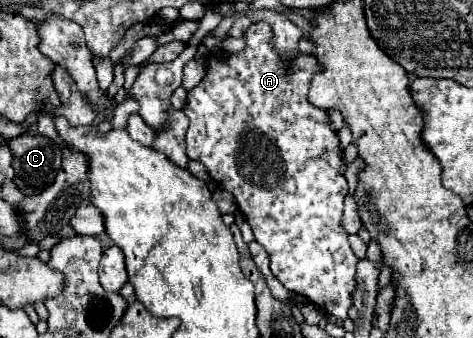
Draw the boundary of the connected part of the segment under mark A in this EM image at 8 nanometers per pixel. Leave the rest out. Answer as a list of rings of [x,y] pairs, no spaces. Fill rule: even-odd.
[[[258,22],[258,24],[252,24],[248,28],[248,32],[244,34],[246,38],[246,50],[240,52],[240,54],[234,54],[234,56],[228,56],[228,62],[220,62],[220,66],[212,66],[212,70],[206,72],[206,76],[202,78],[202,82],[192,88],[188,92],[188,102],[184,106],[184,114],[188,114],[188,120],[190,120],[190,128],[186,132],[186,154],[188,158],[192,160],[200,160],[210,176],[218,182],[220,188],[228,190],[238,208],[242,210],[242,214],[246,216],[248,224],[252,226],[252,232],[254,232],[254,240],[268,252],[270,256],[270,270],[274,272],[274,276],[292,292],[292,294],[300,294],[300,296],[306,296],[312,304],[316,304],[320,310],[324,312],[330,312],[334,314],[338,320],[346,320],[348,316],[348,310],[354,306],[354,290],[356,290],[356,254],[352,252],[350,248],[350,242],[348,242],[348,232],[344,230],[342,226],[342,210],[344,210],[344,198],[348,194],[348,182],[346,182],[346,162],[344,162],[344,150],[340,148],[340,138],[338,138],[338,132],[332,130],[330,126],[330,118],[328,118],[328,112],[318,108],[318,106],[312,106],[308,102],[308,90],[310,90],[310,82],[314,76],[322,74],[324,72],[324,66],[320,64],[320,60],[314,56],[314,54],[294,54],[290,60],[284,60],[278,50],[272,46],[272,28],[270,24],[266,22]]]

